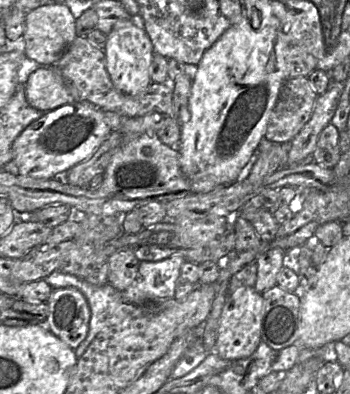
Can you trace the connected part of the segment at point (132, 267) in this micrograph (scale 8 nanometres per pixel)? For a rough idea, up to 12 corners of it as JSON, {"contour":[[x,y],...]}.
{"contour":[[133,250],[108,259],[108,283],[119,292],[136,279],[140,261]]}

